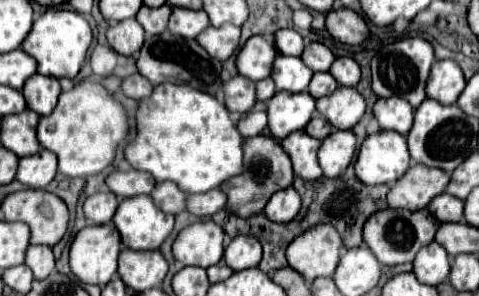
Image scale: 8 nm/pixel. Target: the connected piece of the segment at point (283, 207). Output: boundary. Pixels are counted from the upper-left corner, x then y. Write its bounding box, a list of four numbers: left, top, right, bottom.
[266,187,300,223]

